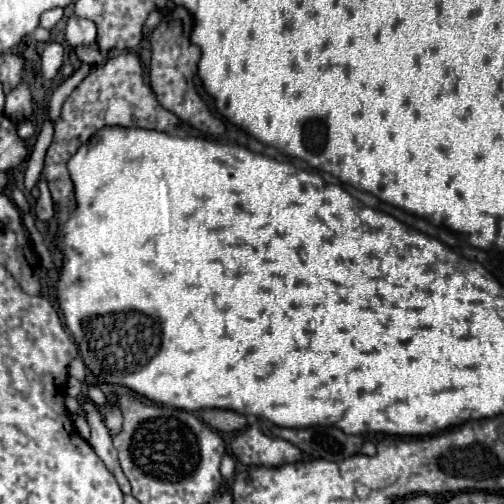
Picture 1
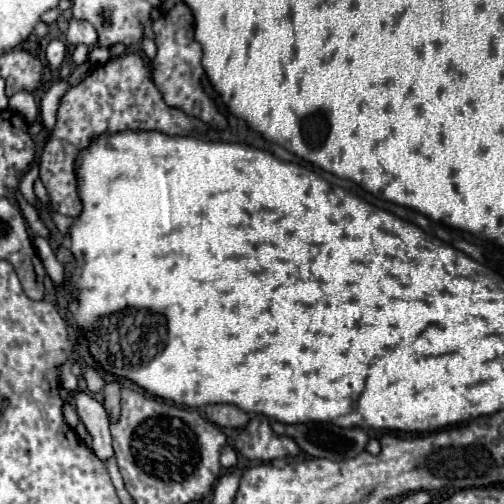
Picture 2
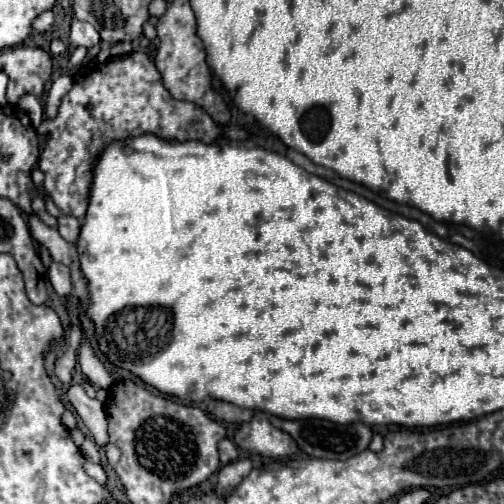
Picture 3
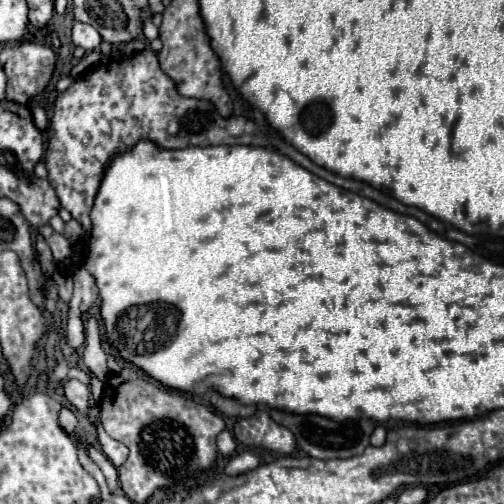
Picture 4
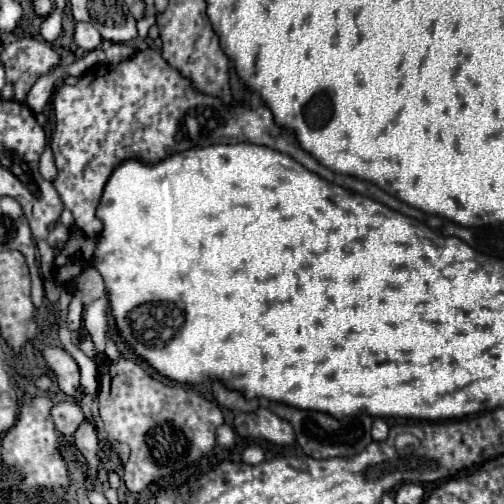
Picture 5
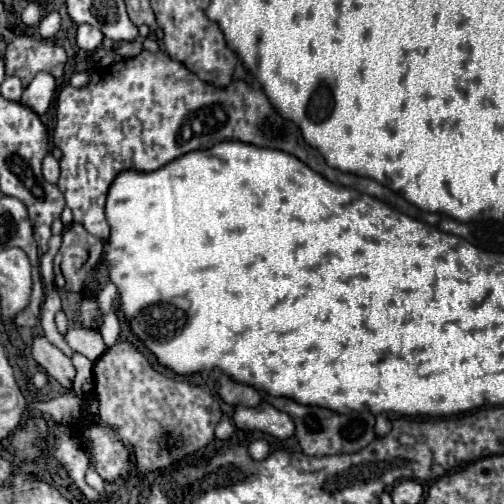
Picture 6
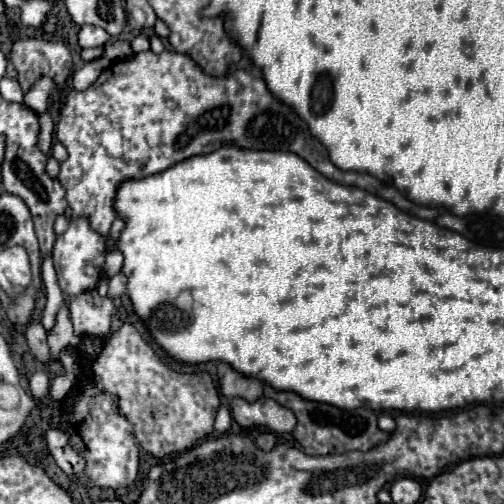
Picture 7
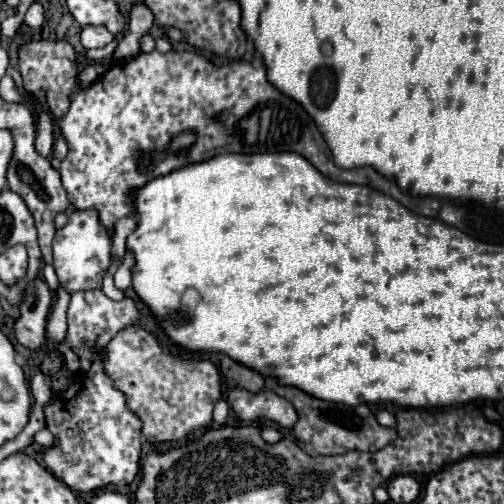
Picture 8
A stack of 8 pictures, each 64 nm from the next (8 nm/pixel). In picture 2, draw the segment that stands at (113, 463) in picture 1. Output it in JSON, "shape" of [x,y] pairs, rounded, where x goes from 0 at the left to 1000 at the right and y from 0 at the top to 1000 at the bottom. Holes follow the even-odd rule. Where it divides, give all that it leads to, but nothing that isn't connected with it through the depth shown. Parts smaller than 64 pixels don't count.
{"shape":[[[151,774],[143,782],[147,790],[147,810],[163,833],[163,841],[171,845],[171,853],[179,857],[183,873],[187,873],[187,901],[198,913],[214,913],[226,893],[222,893],[222,869],[218,869],[218,837],[214,837],[214,821],[210,810],[198,794],[190,794],[183,782],[163,782],[159,774]]]}

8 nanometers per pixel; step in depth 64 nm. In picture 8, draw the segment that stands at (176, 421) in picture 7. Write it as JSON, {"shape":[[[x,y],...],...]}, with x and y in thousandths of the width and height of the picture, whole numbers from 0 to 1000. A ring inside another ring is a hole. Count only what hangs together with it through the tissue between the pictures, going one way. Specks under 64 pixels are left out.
{"shape":[[[250,651],[214,683],[214,710],[210,710],[210,738],[222,746],[226,766],[238,770],[254,786],[254,810],[270,817],[282,833],[282,861],[298,877],[333,877],[333,873],[357,873],[369,861],[377,861],[389,849],[413,845],[421,837],[421,810],[429,794],[440,790],[440,746],[433,726],[421,714],[405,710],[357,710],[333,698],[310,663],[286,655],[286,651]]]}

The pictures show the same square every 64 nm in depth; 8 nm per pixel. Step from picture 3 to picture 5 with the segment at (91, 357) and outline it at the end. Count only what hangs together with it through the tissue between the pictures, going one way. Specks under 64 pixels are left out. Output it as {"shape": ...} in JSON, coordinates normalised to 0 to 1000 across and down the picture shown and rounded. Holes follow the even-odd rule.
{"shape":[[[206,579],[202,591],[187,595],[167,615],[167,655],[183,667],[190,690],[198,694],[198,706],[190,710],[190,718],[206,714],[206,647],[210,647],[210,635],[214,635],[214,607],[218,607],[214,579]]]}

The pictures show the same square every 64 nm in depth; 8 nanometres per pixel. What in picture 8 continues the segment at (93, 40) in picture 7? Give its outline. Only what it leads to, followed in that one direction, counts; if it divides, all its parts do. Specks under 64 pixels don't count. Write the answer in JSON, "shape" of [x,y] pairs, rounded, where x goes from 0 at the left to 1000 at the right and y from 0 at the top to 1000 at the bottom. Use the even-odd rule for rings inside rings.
{"shape":[[[171,52],[163,60],[163,91],[171,99],[183,95],[206,95],[210,87],[218,87],[226,79],[226,71],[206,56],[206,52]]]}

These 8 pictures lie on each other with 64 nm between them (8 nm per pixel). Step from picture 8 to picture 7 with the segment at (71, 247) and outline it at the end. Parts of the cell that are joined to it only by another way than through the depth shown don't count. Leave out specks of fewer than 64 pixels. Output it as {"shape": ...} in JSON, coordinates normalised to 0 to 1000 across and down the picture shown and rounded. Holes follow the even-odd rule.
{"shape":[[[143,429],[135,456],[111,468],[103,516],[107,516],[107,532],[111,532],[115,560],[119,560],[127,587],[155,587],[159,579],[171,579],[194,567],[202,532],[210,520],[210,472],[194,464],[190,456],[183,456],[179,433]]]}

